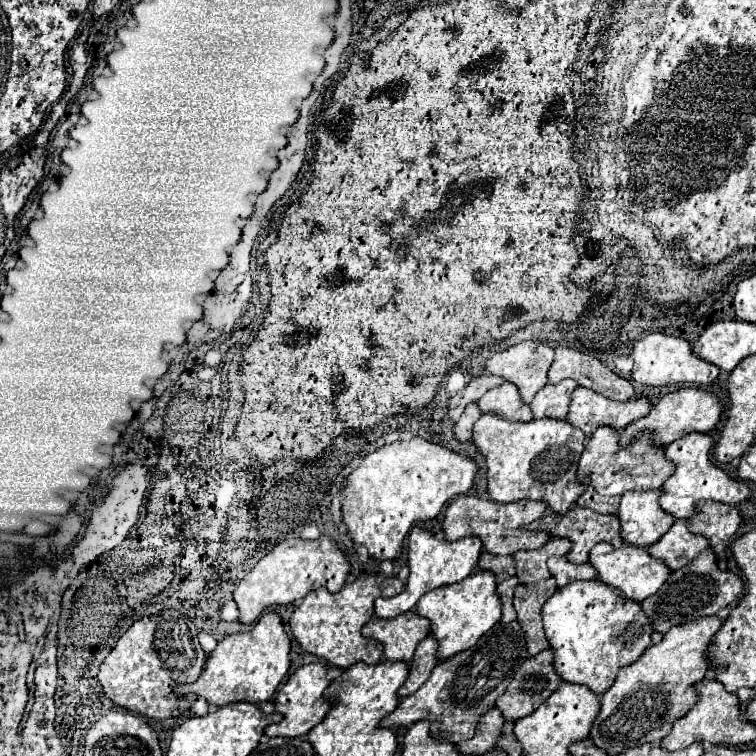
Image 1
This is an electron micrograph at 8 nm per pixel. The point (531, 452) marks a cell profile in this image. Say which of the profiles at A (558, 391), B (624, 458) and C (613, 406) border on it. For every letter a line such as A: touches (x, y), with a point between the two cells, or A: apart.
A: touches (549, 417)
B: touches (578, 475)
C: touches (576, 427)

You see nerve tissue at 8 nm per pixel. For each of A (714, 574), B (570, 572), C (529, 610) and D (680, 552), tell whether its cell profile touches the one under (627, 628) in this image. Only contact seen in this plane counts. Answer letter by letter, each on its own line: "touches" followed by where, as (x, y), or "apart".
A: touches (648, 616)
B: touches (577, 580)
C: touches (542, 618)
D: apart

